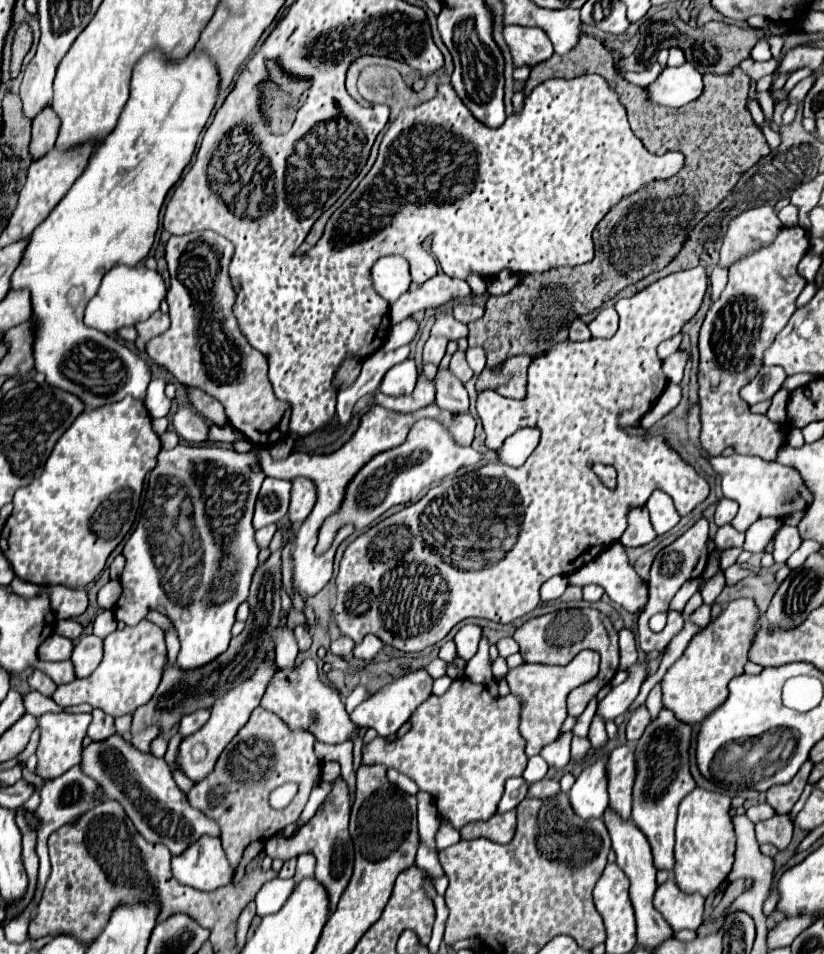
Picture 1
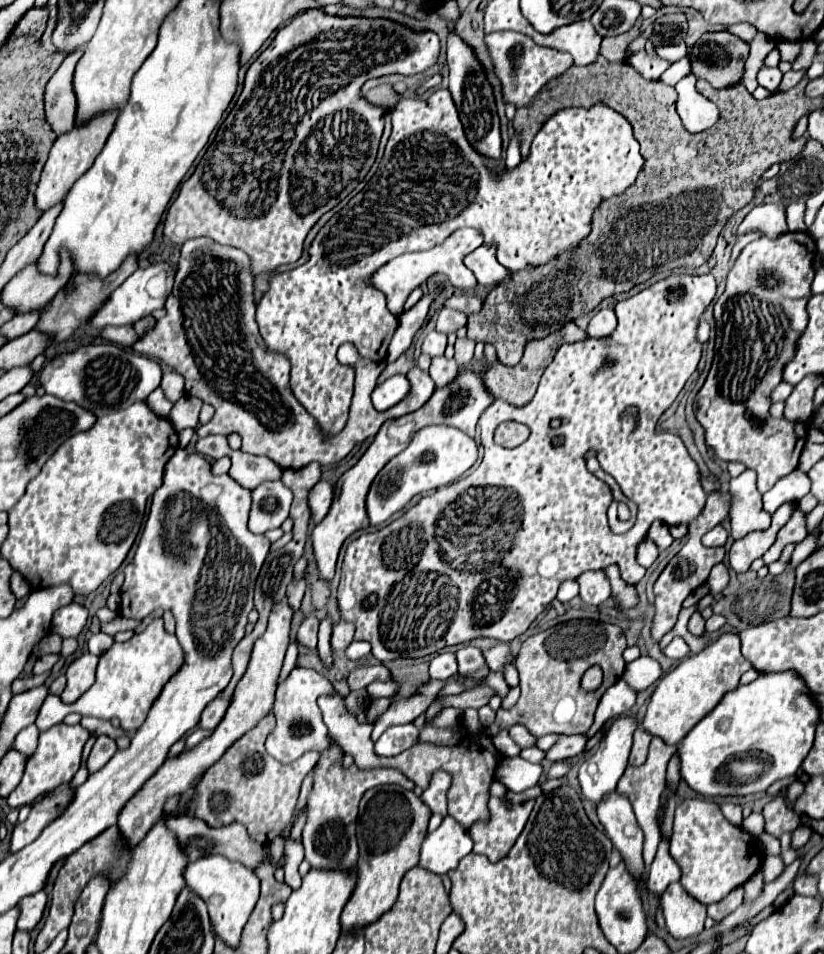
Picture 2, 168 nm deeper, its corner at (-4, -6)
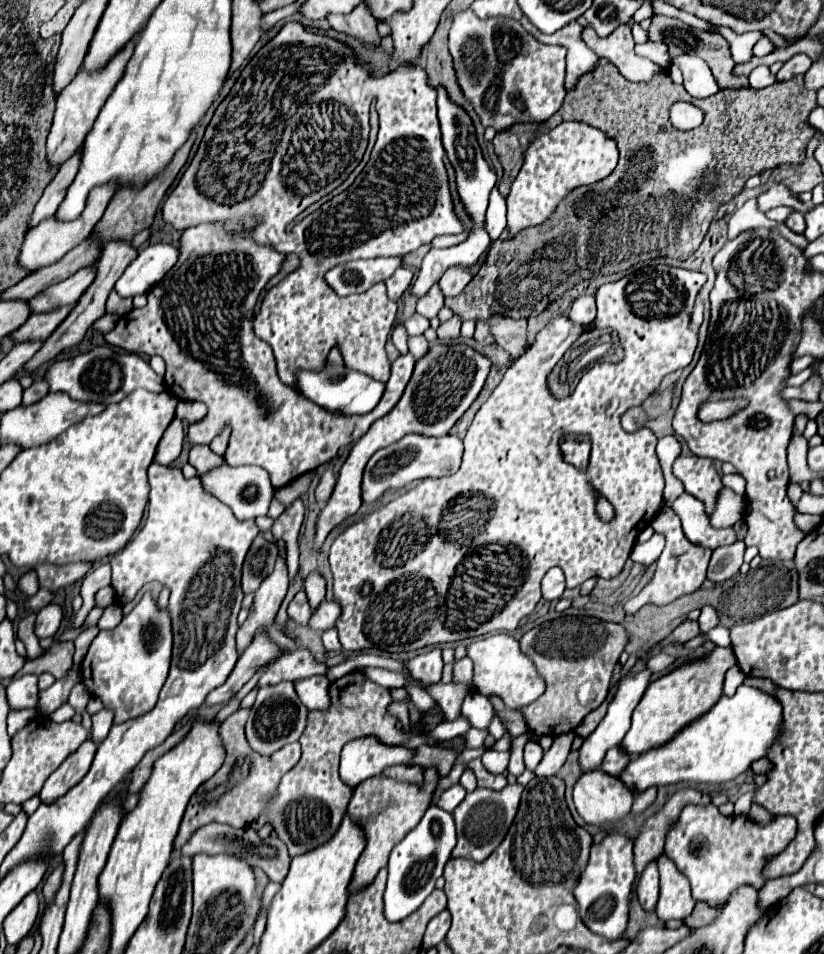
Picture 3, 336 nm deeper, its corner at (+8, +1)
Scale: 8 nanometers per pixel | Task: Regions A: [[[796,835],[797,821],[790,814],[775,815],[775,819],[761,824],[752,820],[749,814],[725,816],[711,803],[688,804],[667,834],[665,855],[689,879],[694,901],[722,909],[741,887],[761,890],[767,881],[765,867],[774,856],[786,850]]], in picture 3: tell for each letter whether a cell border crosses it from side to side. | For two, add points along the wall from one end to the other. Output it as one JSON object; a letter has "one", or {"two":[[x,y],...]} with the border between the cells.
{"A":"one"}

